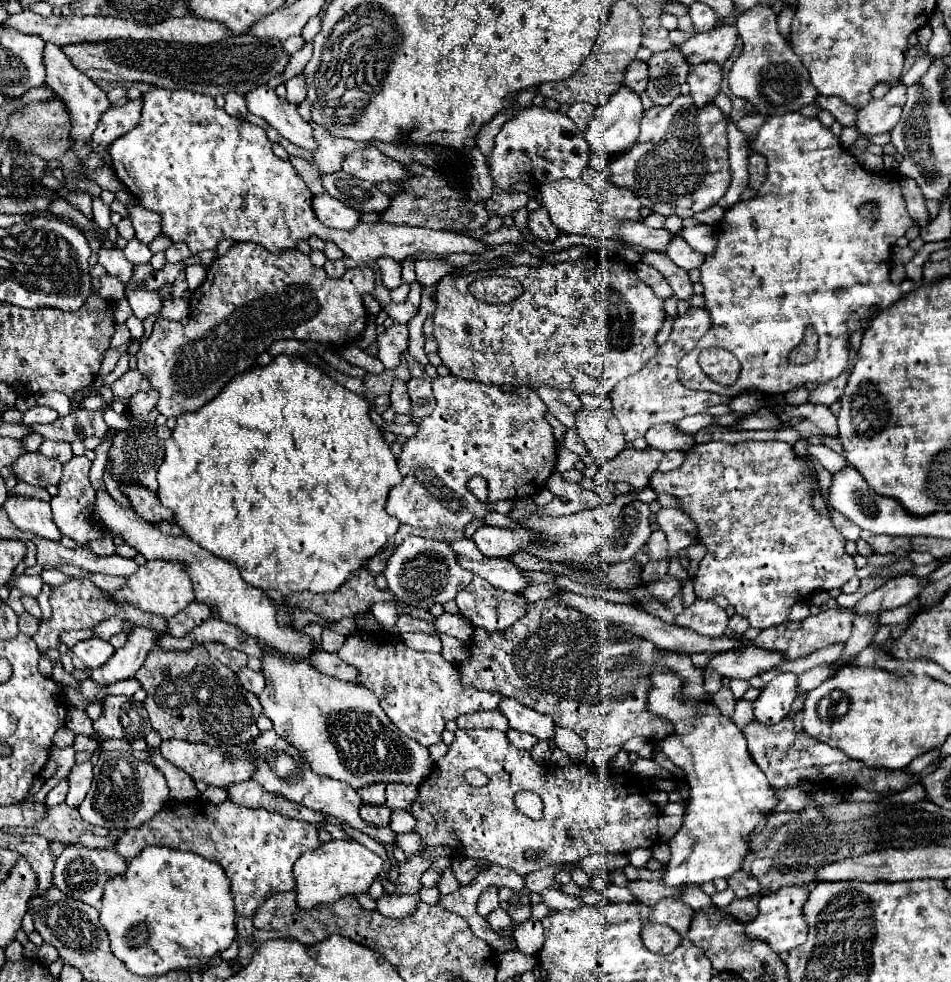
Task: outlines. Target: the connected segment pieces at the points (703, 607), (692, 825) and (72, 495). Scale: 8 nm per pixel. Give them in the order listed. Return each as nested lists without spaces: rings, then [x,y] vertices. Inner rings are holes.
[[[695,599],[681,615],[675,617],[675,625],[689,627],[699,635],[721,637],[729,625],[729,615],[715,601]]]
[[[653,667],[649,681],[647,711],[673,723],[673,733],[661,741],[661,751],[683,771],[689,793],[683,825],[669,841],[671,861],[667,863],[665,883],[677,887],[681,883],[701,885],[717,877],[729,879],[751,853],[755,827],[777,807],[779,799],[763,771],[751,761],[741,729],[721,713],[711,697],[681,697],[681,675],[671,669]]]
[[[85,455],[73,457],[67,465],[63,465],[63,477],[61,477],[61,483],[59,483],[59,495],[51,499],[53,521],[59,527],[61,535],[63,537],[65,535],[71,537],[77,543],[77,547],[83,547],[83,549],[89,547],[89,543],[109,535],[107,529],[91,517],[91,507],[95,505],[95,489],[91,487],[91,481],[89,481],[89,469],[91,469],[91,461]]]

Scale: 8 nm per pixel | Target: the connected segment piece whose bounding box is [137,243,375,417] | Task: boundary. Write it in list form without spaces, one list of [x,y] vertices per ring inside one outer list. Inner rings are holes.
[[[259,243],[231,245],[223,257],[217,257],[209,265],[205,283],[195,289],[187,327],[167,327],[167,321],[155,321],[151,337],[137,353],[137,369],[149,377],[153,387],[159,389],[159,413],[165,417],[177,417],[183,411],[195,411],[215,397],[231,377],[251,369],[255,365],[255,357],[263,353],[275,339],[311,339],[331,347],[353,343],[367,325],[367,311],[361,299],[365,293],[371,293],[373,287],[375,271],[371,267],[347,269],[343,277],[331,279],[325,269],[315,267],[309,261],[309,255],[295,247],[283,249],[281,253],[271,253]]]

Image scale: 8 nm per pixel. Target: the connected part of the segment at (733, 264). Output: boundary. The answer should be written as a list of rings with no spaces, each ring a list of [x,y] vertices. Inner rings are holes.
[[[787,113],[787,115],[779,115],[779,117],[769,117],[763,127],[759,129],[759,135],[757,135],[757,141],[753,145],[753,151],[761,153],[767,157],[767,163],[769,163],[769,173],[767,173],[767,179],[765,183],[761,185],[761,189],[757,191],[757,195],[751,199],[751,201],[743,201],[743,203],[737,203],[733,205],[731,209],[725,211],[725,217],[723,221],[717,225],[717,249],[713,255],[707,255],[705,257],[705,263],[701,267],[701,283],[705,287],[703,295],[705,295],[705,307],[707,311],[711,313],[711,331],[699,339],[697,347],[685,355],[679,363],[679,381],[683,385],[687,385],[689,389],[697,389],[697,391],[713,391],[713,393],[721,393],[721,395],[741,395],[743,391],[749,391],[749,389],[757,389],[765,395],[777,395],[777,393],[787,393],[795,387],[801,387],[805,383],[825,383],[825,381],[831,381],[835,377],[839,377],[845,367],[847,367],[847,345],[849,345],[849,331],[845,327],[845,321],[847,321],[847,315],[849,313],[857,313],[859,321],[861,321],[861,327],[865,329],[869,323],[869,319],[873,317],[871,309],[883,309],[891,303],[895,303],[899,297],[901,297],[901,291],[897,285],[891,283],[889,279],[889,253],[891,253],[891,247],[895,245],[895,241],[905,235],[905,231],[913,225],[909,213],[907,213],[907,207],[905,207],[905,199],[903,199],[903,193],[901,193],[901,183],[897,179],[897,175],[885,171],[885,173],[869,173],[865,171],[857,161],[855,157],[845,149],[841,147],[839,139],[833,137],[833,133],[829,129],[825,129],[815,117],[803,117],[799,113]],[[867,201],[875,201],[879,205],[879,213],[877,213],[877,219],[871,221],[871,219],[863,219],[859,217],[857,213],[857,207],[867,203]],[[807,325],[813,325],[817,335],[819,335],[819,351],[817,351],[817,359],[809,365],[789,365],[789,353],[793,347],[797,347],[801,343],[801,337],[805,333],[805,327]],[[709,347],[721,347],[721,349],[727,349],[731,351],[739,363],[741,363],[741,373],[739,373],[739,379],[731,386],[724,386],[722,384],[714,382],[707,377],[701,370],[699,365],[699,355],[701,351],[709,349]]]

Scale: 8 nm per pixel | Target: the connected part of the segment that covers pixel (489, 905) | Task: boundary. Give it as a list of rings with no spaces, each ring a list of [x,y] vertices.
[[[491,885],[491,887],[487,887],[481,893],[481,897],[477,901],[477,913],[481,913],[483,917],[487,917],[491,911],[495,911],[499,907],[499,895],[497,895],[497,891],[499,891],[499,887]]]

